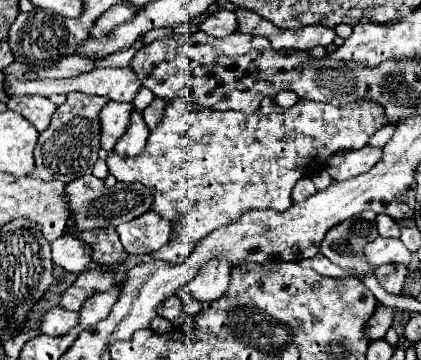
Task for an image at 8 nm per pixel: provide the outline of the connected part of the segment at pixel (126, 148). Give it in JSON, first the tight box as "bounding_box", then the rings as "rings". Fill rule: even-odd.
{"bounding_box":[114,109,148,157],"rings":[[[134,109],[130,117],[130,127],[126,129],[126,135],[118,139],[118,143],[114,145],[114,151],[118,151],[118,155],[122,157],[136,157],[142,153],[146,145],[146,137],[148,137],[148,127],[142,119],[142,113]]]}

